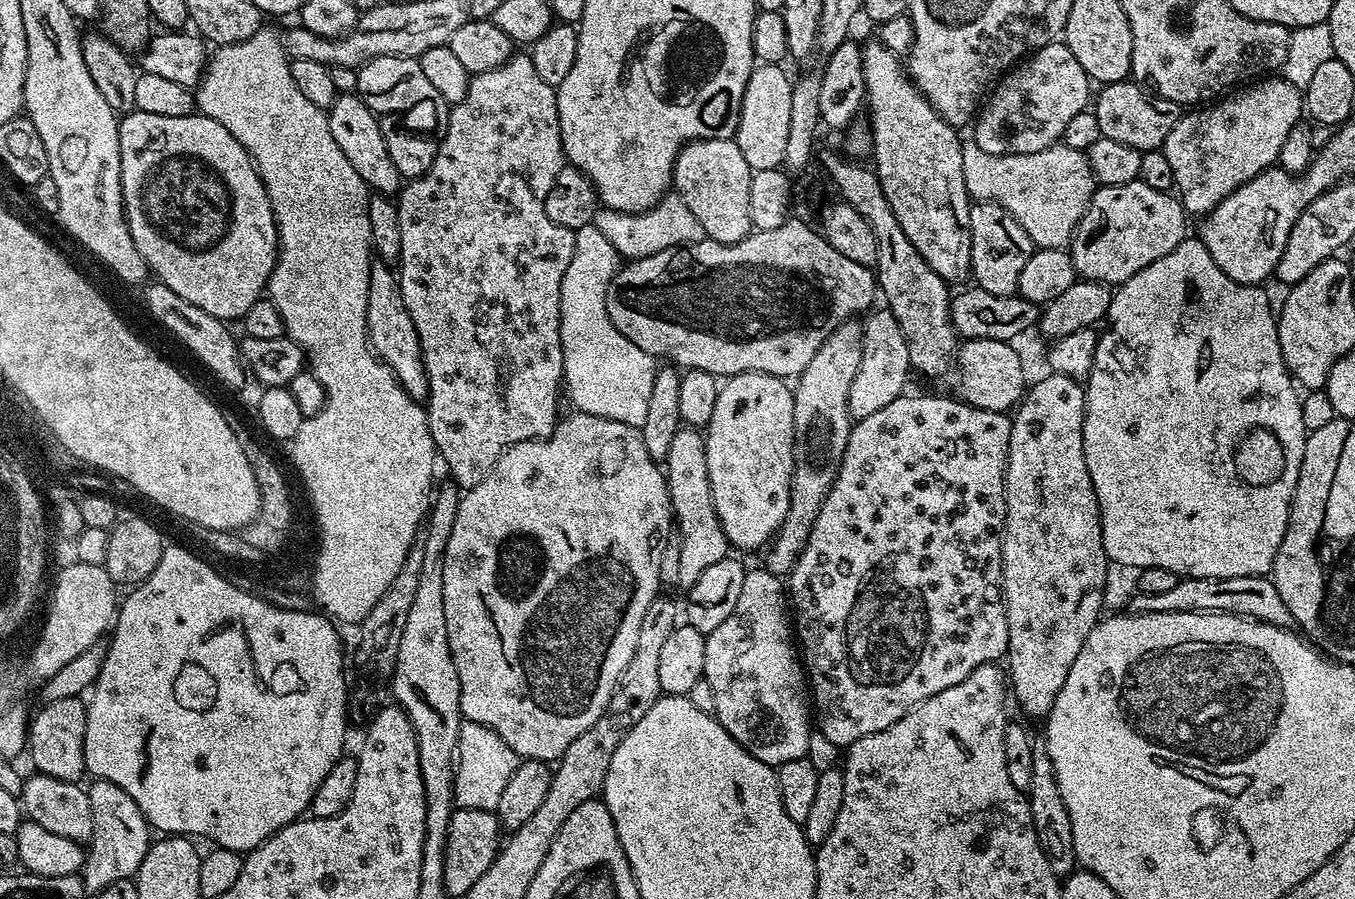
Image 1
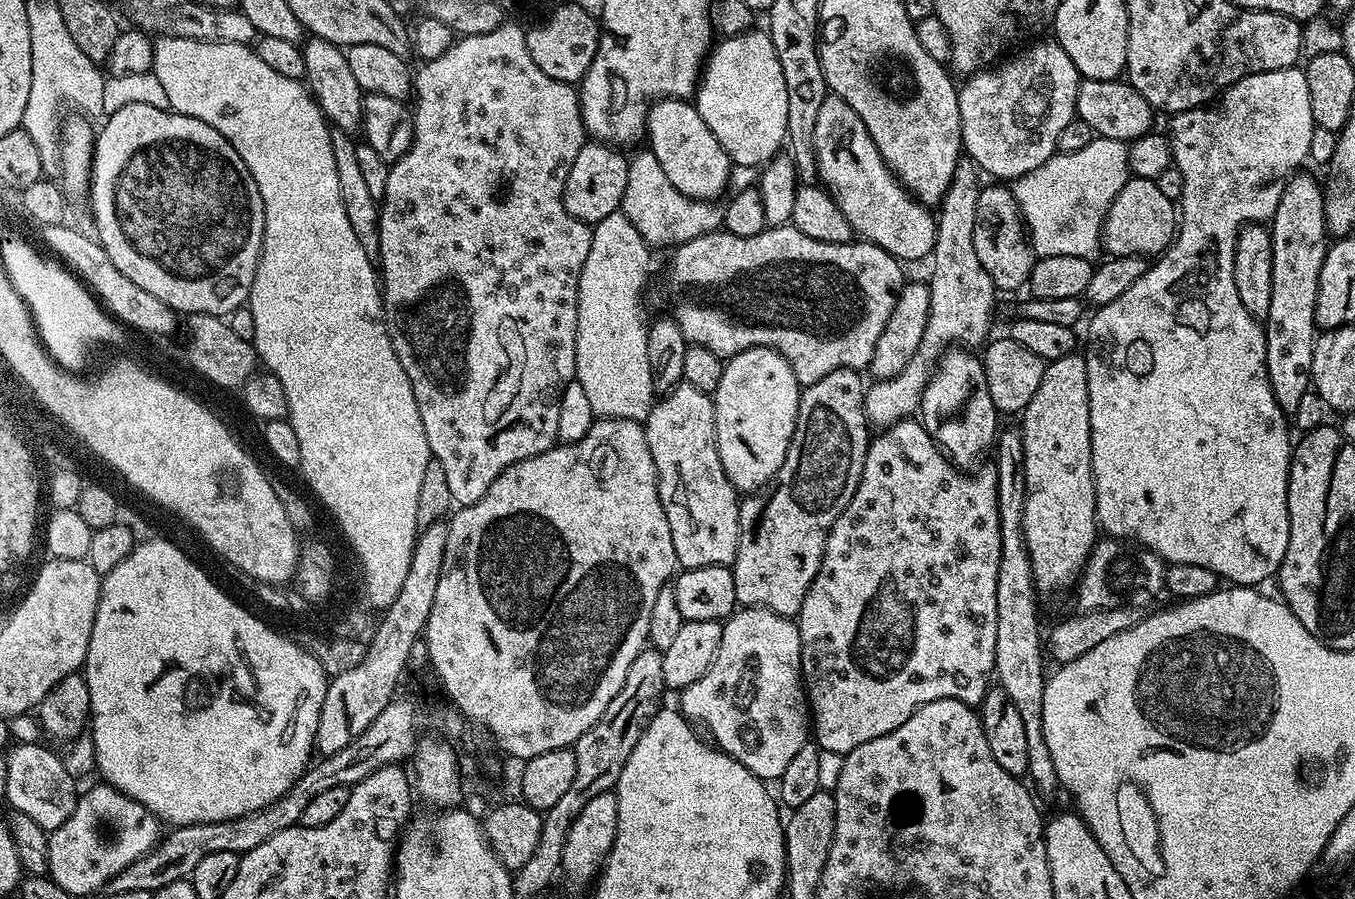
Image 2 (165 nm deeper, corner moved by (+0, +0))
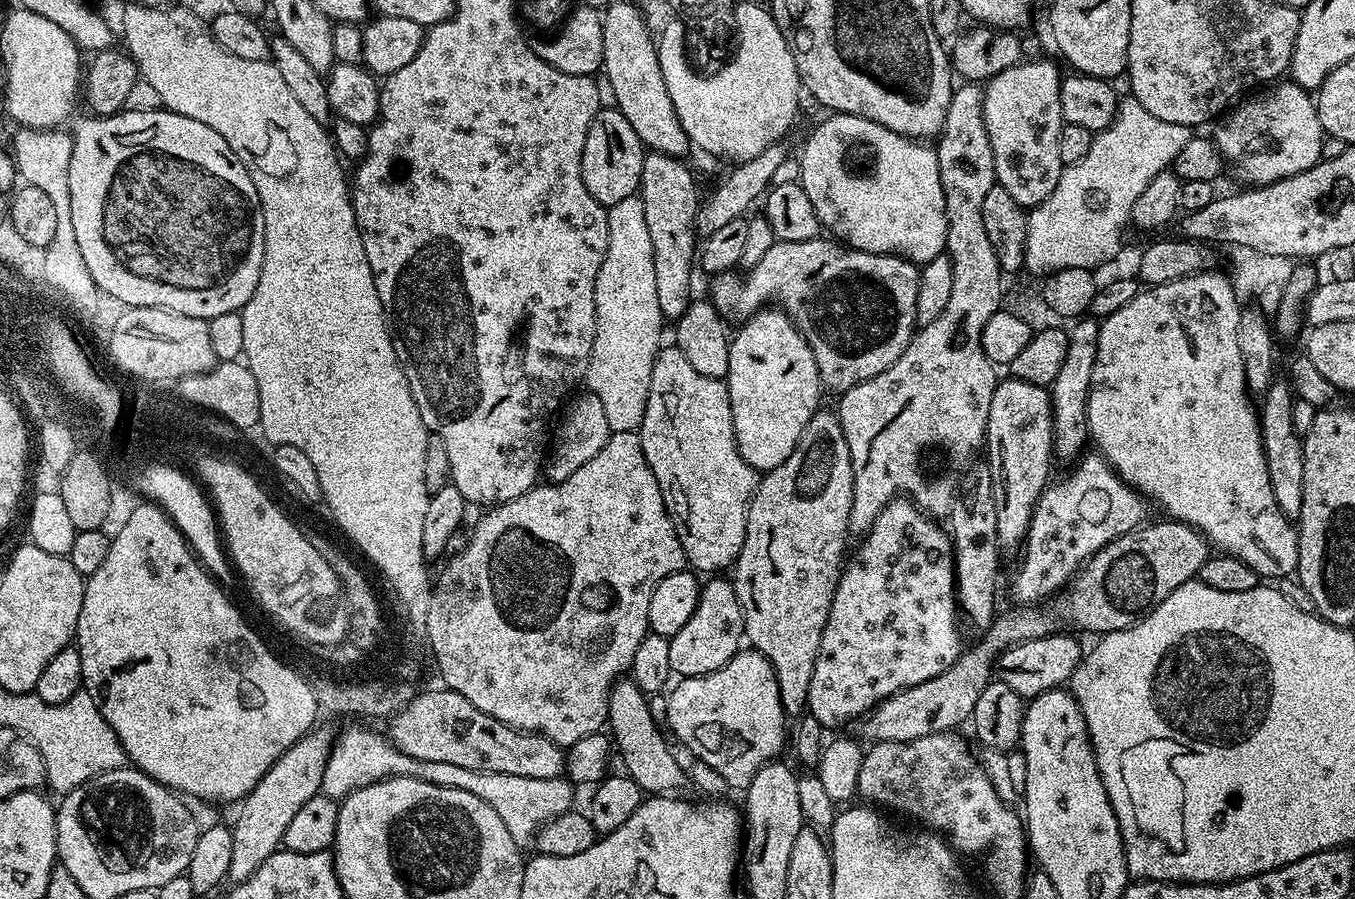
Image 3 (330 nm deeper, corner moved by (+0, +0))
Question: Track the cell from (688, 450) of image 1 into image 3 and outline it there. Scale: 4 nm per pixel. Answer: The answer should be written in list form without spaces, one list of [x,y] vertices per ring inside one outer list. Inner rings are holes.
[[[675,346],[661,347],[650,374],[650,394],[638,435],[682,542],[685,561],[700,574],[731,569],[746,538],[748,504],[758,473],[738,450],[727,383],[698,374]]]

